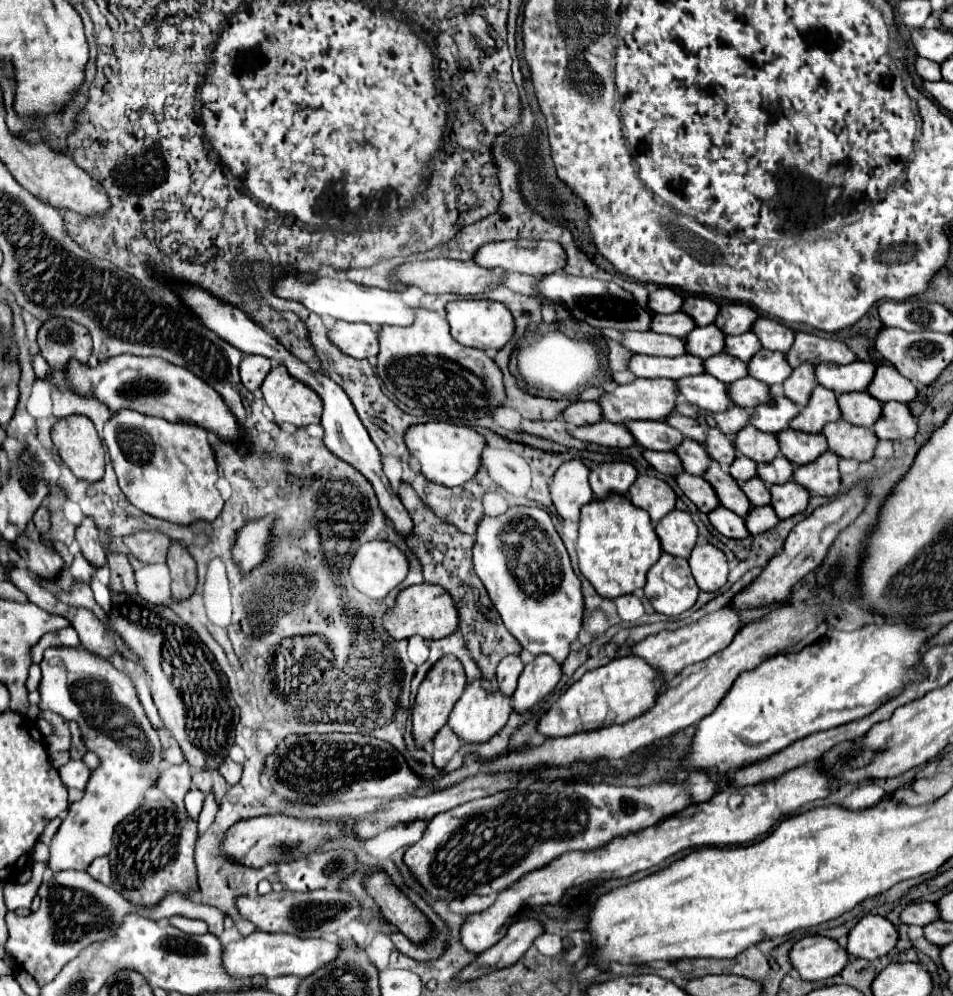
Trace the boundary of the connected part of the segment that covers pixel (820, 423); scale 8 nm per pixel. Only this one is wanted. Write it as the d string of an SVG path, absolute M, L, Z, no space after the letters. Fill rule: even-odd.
M816 386L812 390L812 396L810 396L806 408L800 412L800 416L792 418L792 422L788 426L792 430L818 434L824 428L824 424L836 422L836 420L840 420L840 410L836 408L836 394Z

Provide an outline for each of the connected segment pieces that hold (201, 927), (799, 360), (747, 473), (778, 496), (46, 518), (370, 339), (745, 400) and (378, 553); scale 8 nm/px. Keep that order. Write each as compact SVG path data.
M170 918L168 920L170 922L170 926L176 926L178 930L184 930L184 932L188 932L188 934L204 934L204 932L208 932L208 926L206 926L206 922L204 920L190 920L190 918Z
M796 334L792 348L786 354L786 362L792 368L798 368L804 362L834 362L834 364L850 364L856 356L848 350L846 344L832 338L822 338L814 334Z
M738 456L732 466L730 466L730 476L736 480L736 482L744 482L744 480L750 480L756 476L756 464L752 464L752 460L744 458L744 456Z
M790 480L786 484L772 486L768 490L770 490L770 496L772 496L770 506L774 508L774 512L780 520L786 520L794 514L804 512L806 504L808 504L808 492L800 484L796 484L794 480Z
M40 506L36 512L34 512L34 526L36 526L36 530L40 532L40 534L46 534L48 532L48 528L50 528L50 512L44 508L44 506Z
M336 320L332 328L328 328L328 340L344 354L352 358L370 358L376 356L376 330L368 324L350 324L344 320Z
M744 378L744 380L736 380L734 384L730 384L726 394L732 404L750 410L750 408L756 408L756 404L760 404L760 400L768 400L770 390L764 388L764 384L760 384L758 380Z
M388 542L362 544L350 562L350 578L358 592L382 600L392 588L396 588L408 572L406 556Z

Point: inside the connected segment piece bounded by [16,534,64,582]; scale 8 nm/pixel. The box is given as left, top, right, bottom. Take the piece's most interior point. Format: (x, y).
(41, 561)

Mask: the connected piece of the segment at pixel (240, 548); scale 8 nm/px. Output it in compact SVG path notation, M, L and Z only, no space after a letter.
M266 516L264 520L246 524L238 532L238 540L232 554L244 572L252 570L256 564L260 564L266 558L266 542L270 540L268 534L270 526L272 526L272 516Z

